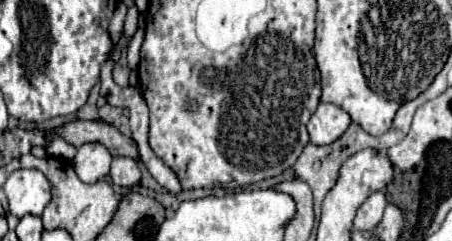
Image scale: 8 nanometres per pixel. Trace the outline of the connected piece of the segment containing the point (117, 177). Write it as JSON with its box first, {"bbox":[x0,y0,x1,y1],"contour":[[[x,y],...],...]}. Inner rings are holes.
{"bbox":[109,157,141,187],"contour":[[[115,157],[113,163],[111,163],[109,175],[111,175],[113,183],[123,185],[123,187],[133,187],[141,179],[137,161],[135,159],[129,159],[129,157]]]}

